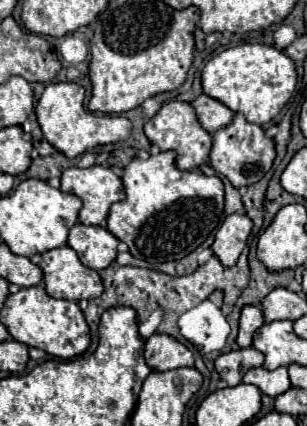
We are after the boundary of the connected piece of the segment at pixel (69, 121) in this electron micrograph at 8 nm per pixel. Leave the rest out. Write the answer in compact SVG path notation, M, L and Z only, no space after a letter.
M48 83L42 97L36 105L36 117L46 141L64 153L66 157L74 159L82 153L106 145L106 143L120 143L130 135L130 121L120 115L94 115L84 111L84 87L78 83Z

